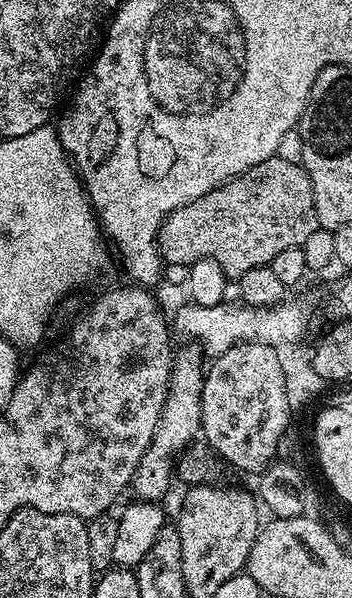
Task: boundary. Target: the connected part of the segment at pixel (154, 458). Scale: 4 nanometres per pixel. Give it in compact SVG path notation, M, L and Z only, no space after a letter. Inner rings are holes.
M177 347L172 357L172 373L168 378L168 393L164 398L158 426L154 430L154 438L146 446L146 452L142 454L142 460L138 462L138 468L132 475L130 492L133 492L136 500L163 501L162 498L167 494L172 480L174 484L174 469L180 457L193 447L192 439L201 435L202 388L206 360L199 347L188 347L192 348Z

